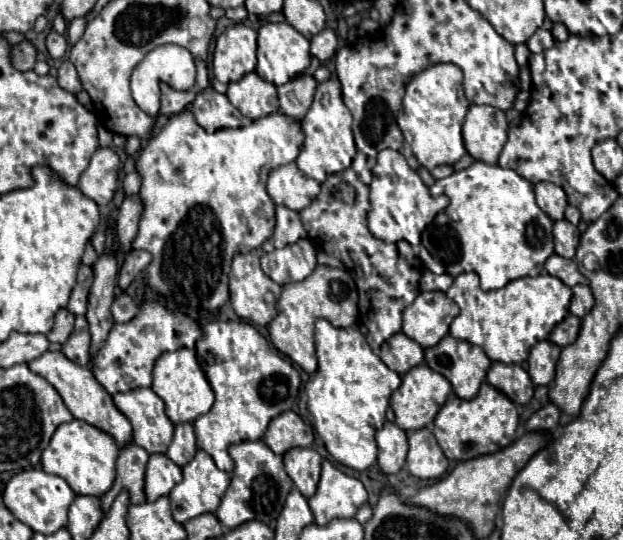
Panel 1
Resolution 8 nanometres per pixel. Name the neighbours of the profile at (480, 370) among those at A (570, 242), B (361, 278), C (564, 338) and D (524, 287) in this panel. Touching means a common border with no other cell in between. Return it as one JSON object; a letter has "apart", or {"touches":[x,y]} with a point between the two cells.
{"A":"apart","B":"apart","C":"apart","D":{"touches":[472,344]}}

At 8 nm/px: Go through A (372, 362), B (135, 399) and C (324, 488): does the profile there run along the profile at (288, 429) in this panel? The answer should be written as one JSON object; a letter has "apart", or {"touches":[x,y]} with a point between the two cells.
{"A":{"touches":[308,423]},"B":"apart","C":"apart"}

